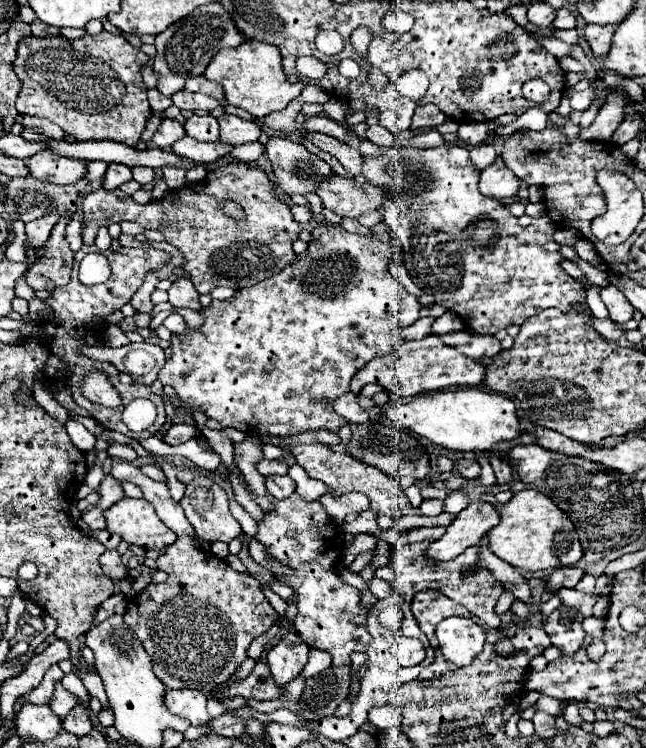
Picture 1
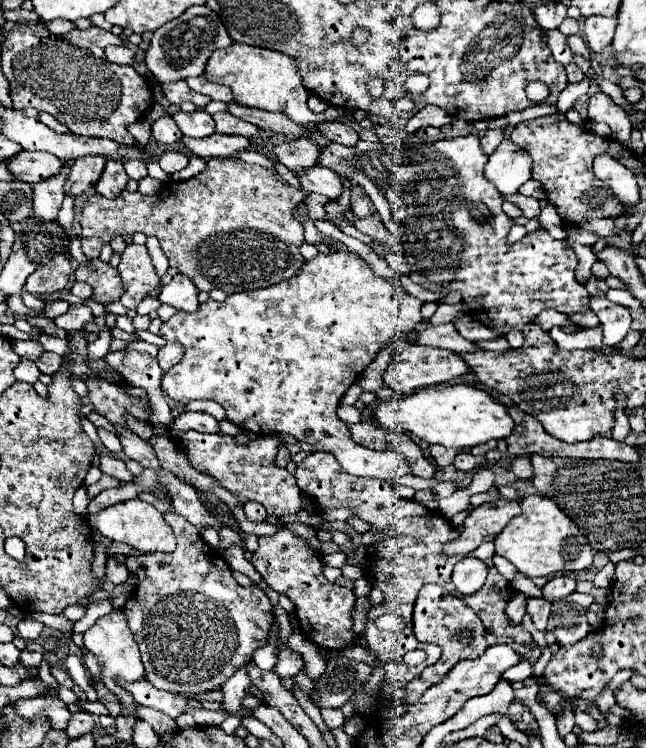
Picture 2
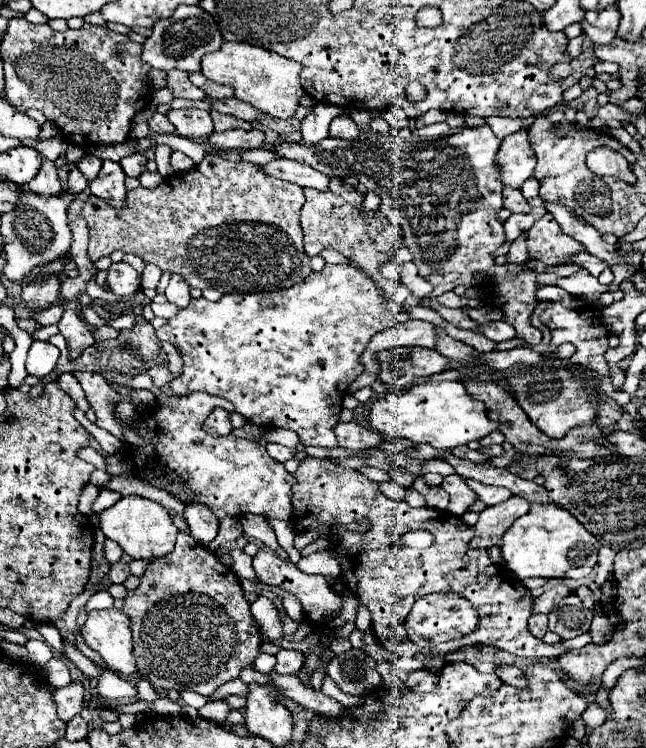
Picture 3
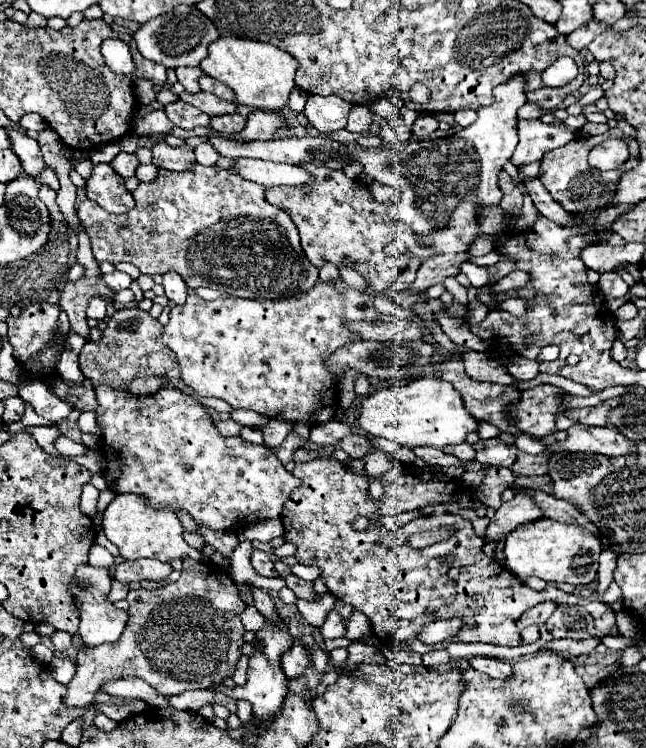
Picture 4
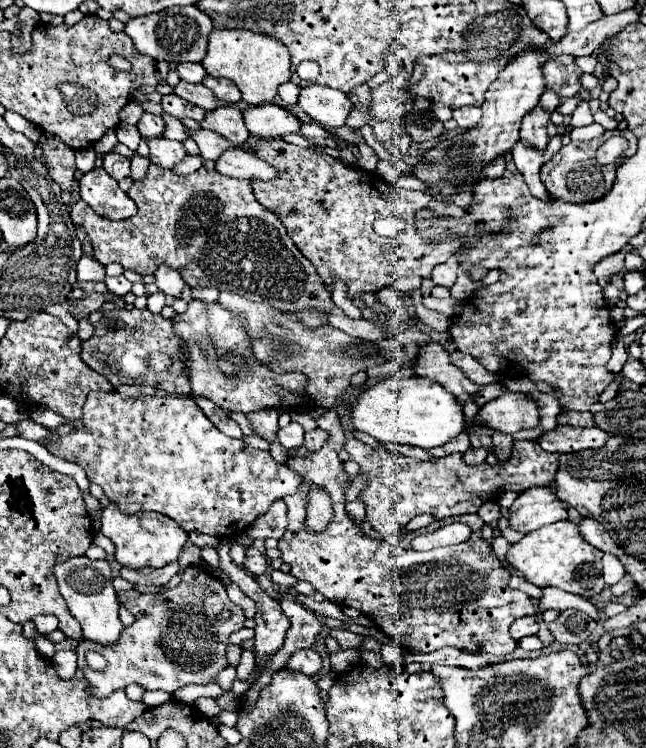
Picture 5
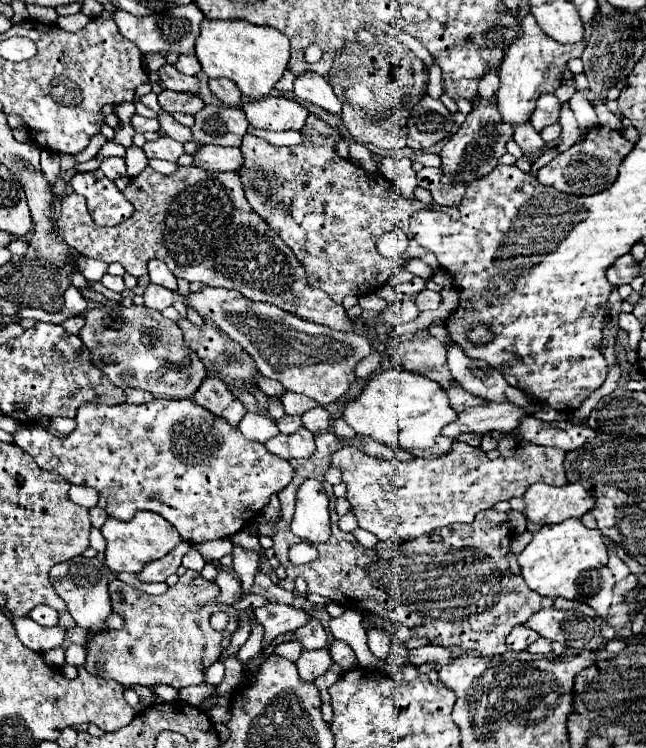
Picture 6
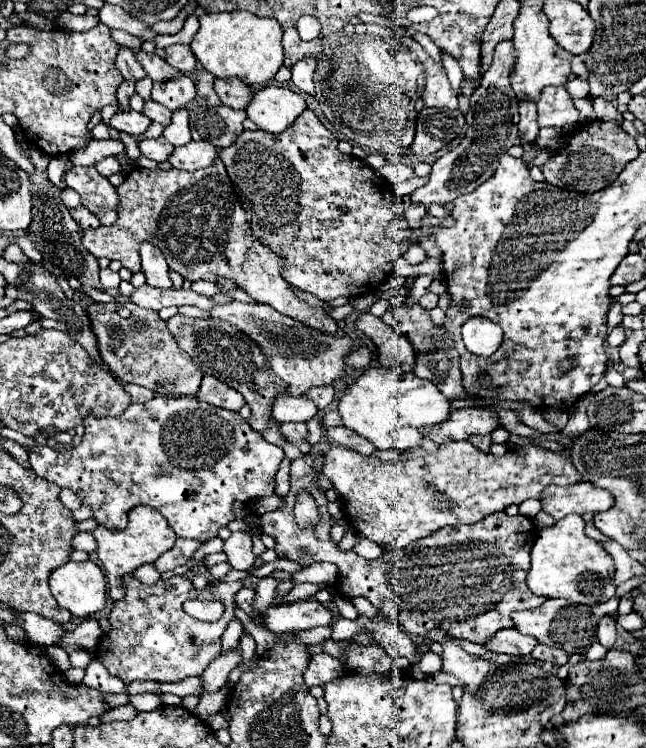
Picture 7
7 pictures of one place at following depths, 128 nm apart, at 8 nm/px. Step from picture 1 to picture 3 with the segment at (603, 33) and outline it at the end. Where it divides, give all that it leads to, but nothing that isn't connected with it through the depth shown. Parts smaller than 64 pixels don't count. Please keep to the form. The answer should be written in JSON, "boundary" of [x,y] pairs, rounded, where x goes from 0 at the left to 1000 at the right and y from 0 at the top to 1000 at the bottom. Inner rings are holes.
{"boundary":[[[938,11],[935,16],[910,16],[907,29],[926,40],[954,40],[960,27],[957,21],[960,16],[954,16],[954,11]]]}

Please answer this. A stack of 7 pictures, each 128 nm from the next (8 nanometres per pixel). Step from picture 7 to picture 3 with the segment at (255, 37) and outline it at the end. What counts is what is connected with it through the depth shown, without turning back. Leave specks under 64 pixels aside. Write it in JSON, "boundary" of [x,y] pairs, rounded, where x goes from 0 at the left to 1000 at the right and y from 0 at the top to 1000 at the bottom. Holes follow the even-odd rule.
{"boundary":[[[347,56],[337,70],[319,72],[313,78],[313,99],[322,107],[334,112],[356,112],[368,134],[384,136],[393,144],[437,160],[455,158],[464,142],[464,131],[471,128],[471,118],[461,110],[464,94],[464,83],[446,80],[427,70],[415,70],[402,61],[390,61],[381,56]]]}

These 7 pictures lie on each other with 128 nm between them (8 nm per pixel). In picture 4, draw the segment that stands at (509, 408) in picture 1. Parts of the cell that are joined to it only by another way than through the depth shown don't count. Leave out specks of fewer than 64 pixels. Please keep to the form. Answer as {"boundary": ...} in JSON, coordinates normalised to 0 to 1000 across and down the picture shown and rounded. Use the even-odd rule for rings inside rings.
{"boundary":[[[650,505],[638,513],[616,519],[594,519],[560,535],[557,572],[573,583],[610,588],[622,596],[672,596],[687,599],[697,594],[721,591],[728,578],[740,578],[740,561],[721,548],[712,524],[687,508]]]}

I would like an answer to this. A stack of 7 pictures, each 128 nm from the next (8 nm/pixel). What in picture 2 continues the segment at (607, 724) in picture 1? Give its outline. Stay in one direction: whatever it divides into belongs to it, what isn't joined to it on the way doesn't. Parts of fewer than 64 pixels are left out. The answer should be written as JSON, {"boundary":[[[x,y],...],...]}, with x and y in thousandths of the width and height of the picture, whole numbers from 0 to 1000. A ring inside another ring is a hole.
{"boundary":[[[889,947],[889,956],[890,968],[898,971],[902,977],[916,979],[924,975],[924,967],[913,955]]]}

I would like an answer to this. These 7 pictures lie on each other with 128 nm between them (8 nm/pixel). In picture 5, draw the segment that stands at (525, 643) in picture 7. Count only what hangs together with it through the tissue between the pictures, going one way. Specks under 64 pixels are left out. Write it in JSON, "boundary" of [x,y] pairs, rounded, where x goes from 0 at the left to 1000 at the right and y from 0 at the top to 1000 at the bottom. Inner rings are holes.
{"boundary":[[[808,824],[808,826],[802,826],[802,829],[793,834],[789,845],[793,845],[793,853],[796,853],[796,856],[805,856],[808,850],[833,848],[833,840],[836,840],[836,834],[833,834],[833,826],[830,826],[830,824]]]}

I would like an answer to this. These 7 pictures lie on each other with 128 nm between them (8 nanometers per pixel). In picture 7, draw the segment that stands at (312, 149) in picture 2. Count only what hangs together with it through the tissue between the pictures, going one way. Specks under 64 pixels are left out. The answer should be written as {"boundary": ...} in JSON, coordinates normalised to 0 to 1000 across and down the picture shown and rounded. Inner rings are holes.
{"boundary":[[[471,78],[461,86],[452,88],[452,110],[455,115],[480,128],[489,128],[486,118],[486,94],[489,94],[489,80],[486,78]]]}

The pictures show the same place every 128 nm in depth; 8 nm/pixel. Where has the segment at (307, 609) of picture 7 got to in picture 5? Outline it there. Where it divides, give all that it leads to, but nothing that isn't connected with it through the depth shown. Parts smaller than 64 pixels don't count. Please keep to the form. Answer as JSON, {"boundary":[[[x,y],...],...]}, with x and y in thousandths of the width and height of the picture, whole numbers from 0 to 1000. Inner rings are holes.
{"boundary":[[[341,719],[337,733],[334,733],[334,735],[337,735],[337,743],[341,743],[341,762],[353,770],[356,778],[368,781],[372,789],[396,805],[396,824],[393,824],[393,829],[396,829],[396,840],[393,840],[393,845],[396,845],[396,850],[393,850],[393,874],[396,874],[396,906],[399,906],[399,904],[418,890],[424,874],[437,866],[443,842],[449,840],[449,829],[446,829],[443,821],[437,818],[433,807],[430,807],[424,799],[418,799],[418,797],[402,786],[402,781],[399,781],[378,759],[368,759],[368,757],[356,749],[356,730],[359,730],[359,722]]]}

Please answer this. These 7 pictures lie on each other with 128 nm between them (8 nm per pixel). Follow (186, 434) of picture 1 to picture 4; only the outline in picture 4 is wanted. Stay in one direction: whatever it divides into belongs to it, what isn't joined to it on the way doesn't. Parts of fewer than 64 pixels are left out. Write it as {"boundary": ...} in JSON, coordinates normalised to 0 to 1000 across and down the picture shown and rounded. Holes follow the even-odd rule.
{"boundary":[[[328,551],[328,564],[344,583],[368,583],[375,570],[356,559],[350,551]]]}

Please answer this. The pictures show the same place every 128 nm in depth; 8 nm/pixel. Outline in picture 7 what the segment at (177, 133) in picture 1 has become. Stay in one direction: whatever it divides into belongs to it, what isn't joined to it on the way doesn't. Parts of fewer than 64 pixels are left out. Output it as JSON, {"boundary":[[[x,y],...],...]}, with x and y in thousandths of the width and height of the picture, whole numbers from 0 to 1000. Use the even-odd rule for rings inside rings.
{"boundary":[[[207,147],[176,152],[170,160],[170,168],[176,168],[186,176],[195,176],[201,182],[220,182],[232,166],[235,166],[235,160],[229,160],[229,155],[223,155],[220,150],[207,150]]]}

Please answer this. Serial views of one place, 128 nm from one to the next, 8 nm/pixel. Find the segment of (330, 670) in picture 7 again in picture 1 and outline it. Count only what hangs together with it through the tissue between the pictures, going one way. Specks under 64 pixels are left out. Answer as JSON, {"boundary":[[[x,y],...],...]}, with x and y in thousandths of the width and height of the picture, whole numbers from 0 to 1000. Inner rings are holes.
{"boundary":[[[446,845],[433,858],[415,869],[412,885],[421,898],[421,906],[430,917],[452,912],[477,885],[480,866],[458,850],[458,845]]]}

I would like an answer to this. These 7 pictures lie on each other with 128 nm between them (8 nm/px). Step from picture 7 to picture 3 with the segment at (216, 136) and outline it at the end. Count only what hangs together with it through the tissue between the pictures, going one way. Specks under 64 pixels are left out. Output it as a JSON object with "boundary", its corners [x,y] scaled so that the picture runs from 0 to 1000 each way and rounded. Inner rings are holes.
{"boundary":[[[328,147],[325,152],[328,152],[328,160],[331,160],[331,174],[334,174],[334,176],[347,176],[347,174],[359,174],[359,171],[390,174],[390,166],[387,166],[387,163],[378,163],[378,160],[372,160],[372,158],[362,158],[362,155],[334,150],[334,147]]]}

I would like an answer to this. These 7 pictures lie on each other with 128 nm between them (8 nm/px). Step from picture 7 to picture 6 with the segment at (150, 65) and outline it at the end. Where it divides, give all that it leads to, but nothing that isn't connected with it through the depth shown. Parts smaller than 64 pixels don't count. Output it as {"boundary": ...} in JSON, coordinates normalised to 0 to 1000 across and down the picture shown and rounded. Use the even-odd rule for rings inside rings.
{"boundary":[[[263,86],[251,88],[245,96],[248,96],[251,115],[260,118],[260,120],[276,120],[276,123],[291,123],[291,126],[307,126],[310,123],[310,107],[307,104],[285,102]]]}

